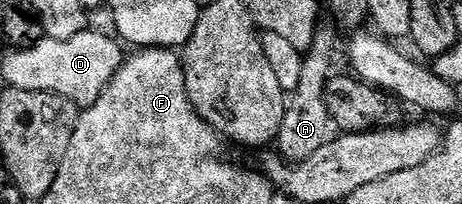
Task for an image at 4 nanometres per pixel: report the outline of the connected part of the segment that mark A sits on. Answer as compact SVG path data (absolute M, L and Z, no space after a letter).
M325 26L318 27L313 44L303 59L303 75L299 77L299 86L286 99L283 126L279 126L275 148L291 164L307 162L307 158L312 158L319 150L323 150L323 146L335 139L335 125L327 110L325 91L334 71L332 56L336 48L336 30Z

